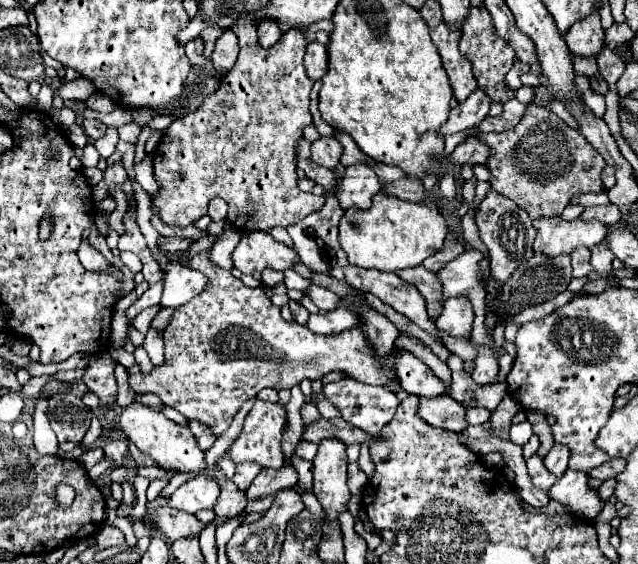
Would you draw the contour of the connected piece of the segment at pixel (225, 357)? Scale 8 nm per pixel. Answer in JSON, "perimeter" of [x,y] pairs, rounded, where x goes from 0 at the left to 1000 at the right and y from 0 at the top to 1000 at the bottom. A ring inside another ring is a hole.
{"perimeter":[[[323,447],[307,450],[292,472],[304,475],[304,468],[313,468],[313,482],[326,489],[326,507],[317,514],[313,525],[301,528],[295,539],[279,546],[266,567],[266,574],[257,582],[257,610],[260,610],[260,638],[251,649],[241,649],[232,663],[210,663],[204,667],[204,688],[213,695],[238,695],[245,699],[260,720],[276,723],[282,734],[288,734],[295,745],[310,745],[313,752],[326,755],[335,773],[348,773],[370,730],[376,727],[379,713],[401,702],[411,688],[458,688],[461,681],[470,681],[476,670],[492,674],[505,670],[508,663],[520,656],[539,656],[545,667],[571,677],[571,681],[605,681],[608,674],[621,670],[618,660],[618,638],[614,631],[602,635],[599,642],[586,638],[586,628],[580,621],[580,610],[574,606],[571,592],[558,585],[539,585],[527,596],[502,596],[486,589],[480,578],[464,571],[448,571],[439,560],[439,546],[423,535],[423,528],[414,521],[414,514],[389,511],[379,496],[367,493],[361,482],[348,479],[345,472],[332,468],[326,461]]]}

